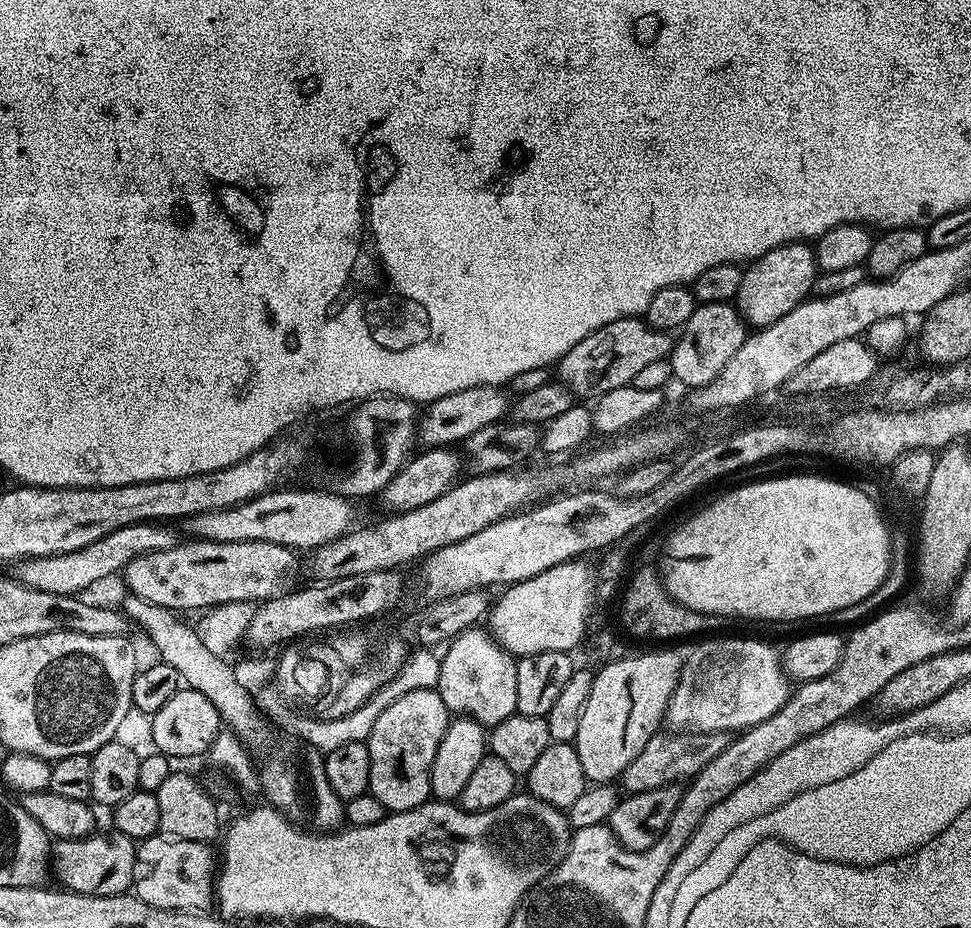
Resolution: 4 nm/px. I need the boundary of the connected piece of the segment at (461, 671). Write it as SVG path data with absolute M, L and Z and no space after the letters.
M471 626L451 637L449 647L440 656L436 691L446 702L449 713L465 714L480 724L491 726L517 715L518 670L513 656L491 631Z

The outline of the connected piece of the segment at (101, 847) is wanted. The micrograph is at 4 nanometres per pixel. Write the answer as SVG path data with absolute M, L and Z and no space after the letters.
M108 830L105 836L96 835L79 836L73 840L57 839L51 845L50 868L52 866L57 878L60 879L59 887L91 896L113 896L119 892L129 891L137 875L137 845L130 837L123 836L115 830Z

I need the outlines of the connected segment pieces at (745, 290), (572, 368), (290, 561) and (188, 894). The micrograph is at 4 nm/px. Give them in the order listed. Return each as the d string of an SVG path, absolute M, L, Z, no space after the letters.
M811 243L783 244L762 254L744 268L742 286L735 303L749 325L765 328L778 322L782 314L790 314L794 306L813 295L817 275L816 254Z
M627 316L582 338L578 346L574 346L558 361L558 376L563 383L576 390L589 384L596 394L615 388L627 388L644 367L659 360L668 360L672 355L673 345L674 336L671 331L649 324L647 319Z
M207 538L199 539L198 542L186 545L182 542L174 548L151 552L132 560L122 573L122 579L128 583L127 591L154 606L170 608L176 614L185 614L184 612L192 612L195 608L209 610L224 603L272 600L276 596L287 595L297 587L296 571L300 564L296 561L297 553L291 548L274 542L218 542Z
M173 839L171 842L168 842L168 845L166 845L165 848L162 849L161 852L157 854L156 861L154 861L152 864L152 869L150 869L149 872L146 873L144 877L142 877L143 875L141 875L139 879L135 881L134 895L136 895L138 898L142 898L142 902L146 902L150 906L158 906L159 908L175 908L182 912L194 912L197 910L207 909L206 907L207 904L209 903L211 905L214 900L214 892L213 889L210 887L210 883L213 881L214 878L214 860L212 864L212 852L208 848L210 847L207 843L200 843L198 841Z

